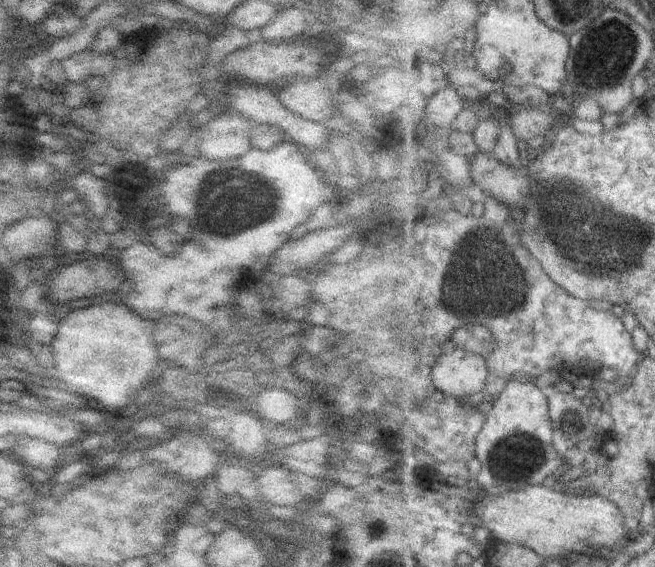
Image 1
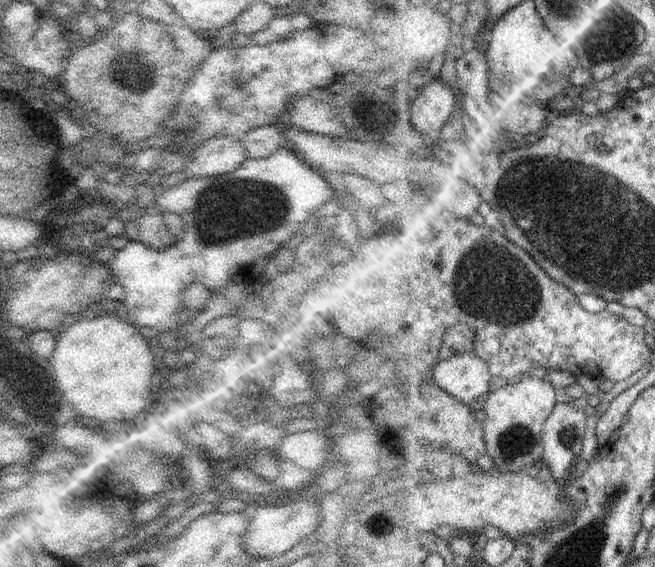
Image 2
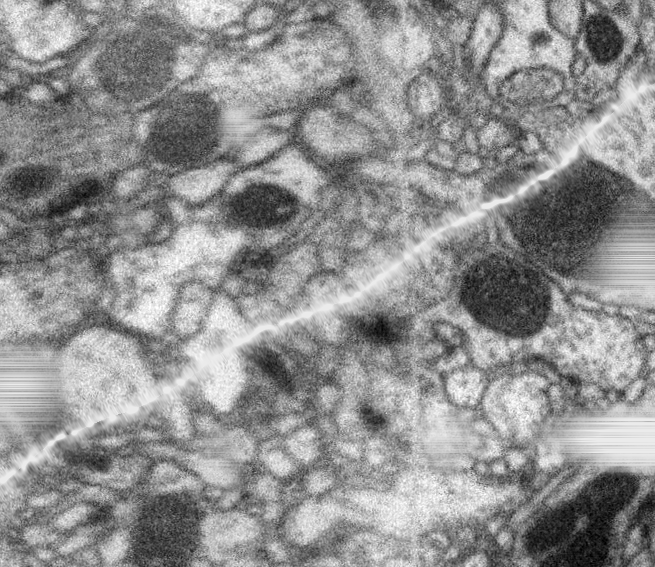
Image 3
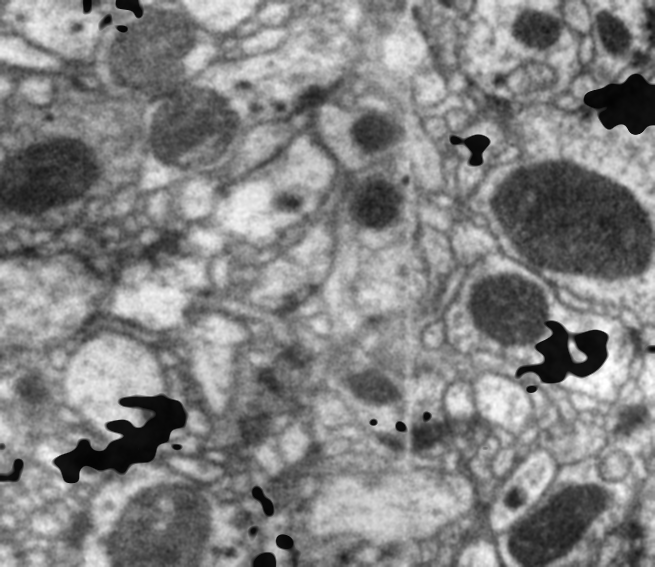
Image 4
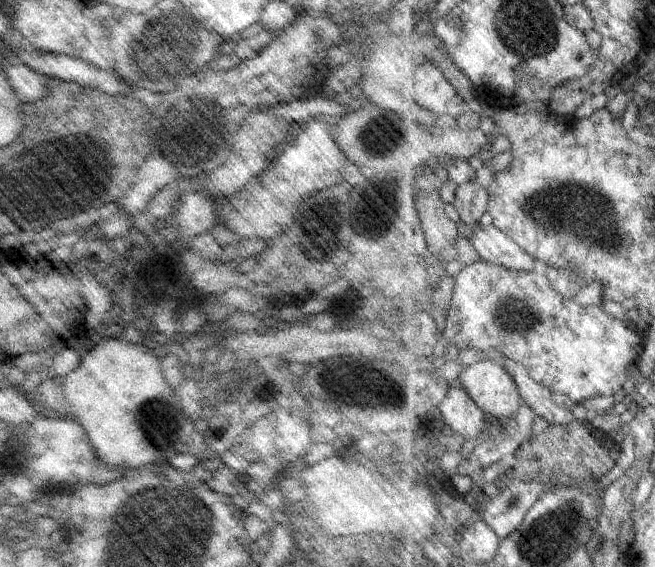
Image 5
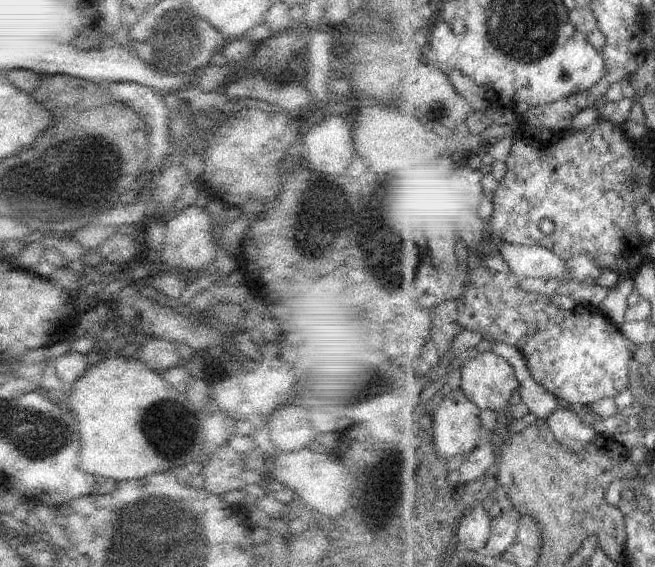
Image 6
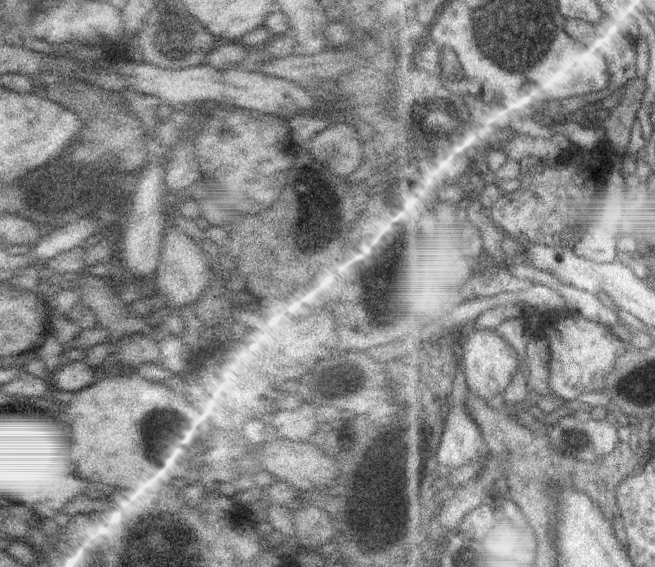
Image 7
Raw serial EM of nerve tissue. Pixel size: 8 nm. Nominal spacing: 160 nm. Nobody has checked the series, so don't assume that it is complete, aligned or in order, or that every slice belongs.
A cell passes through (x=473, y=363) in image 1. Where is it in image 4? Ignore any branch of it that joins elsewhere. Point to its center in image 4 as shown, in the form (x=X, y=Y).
(x=460, y=404)

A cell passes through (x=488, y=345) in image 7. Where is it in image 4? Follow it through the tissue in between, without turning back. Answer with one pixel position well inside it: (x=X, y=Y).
(x=504, y=403)

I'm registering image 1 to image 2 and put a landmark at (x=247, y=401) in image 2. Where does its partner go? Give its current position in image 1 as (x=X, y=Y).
(x=243, y=406)

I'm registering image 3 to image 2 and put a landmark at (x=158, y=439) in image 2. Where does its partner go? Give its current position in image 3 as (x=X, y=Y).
(x=161, y=442)

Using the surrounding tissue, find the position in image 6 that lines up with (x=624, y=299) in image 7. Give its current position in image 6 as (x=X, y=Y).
(x=619, y=304)

